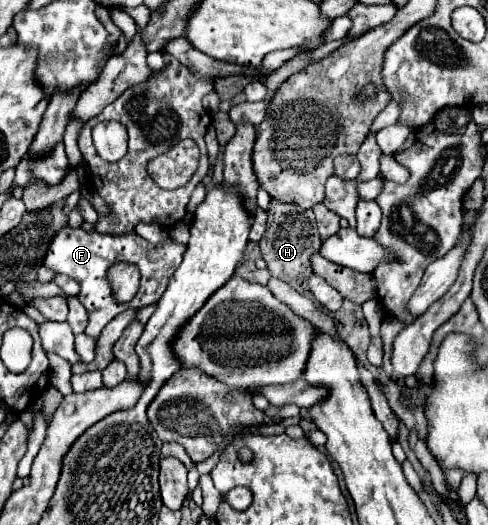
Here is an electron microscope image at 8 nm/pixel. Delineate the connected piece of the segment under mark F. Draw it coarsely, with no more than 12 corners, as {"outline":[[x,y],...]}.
{"outline":[[64,226],[42,266],[80,284],[84,334],[130,308],[112,298],[106,270],[134,262],[138,308],[158,302],[186,246],[150,244]]}

